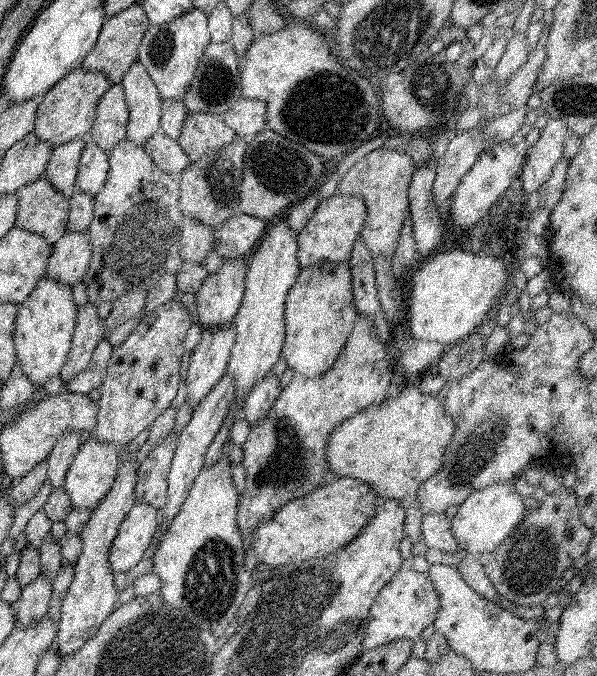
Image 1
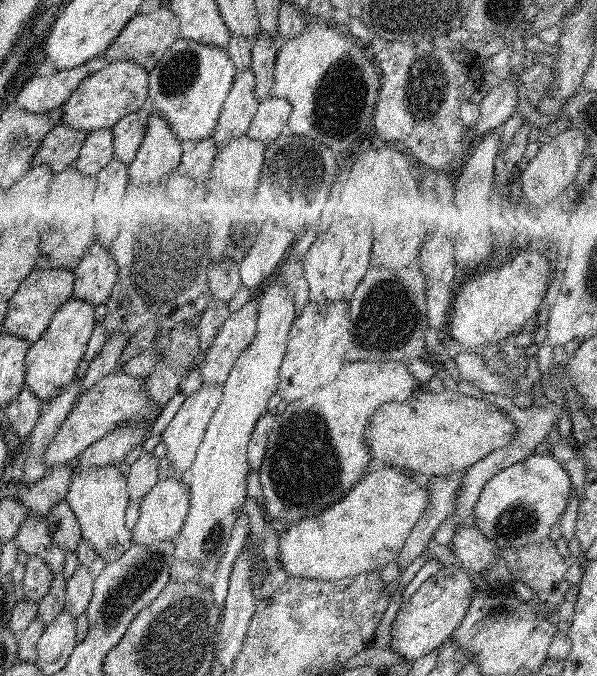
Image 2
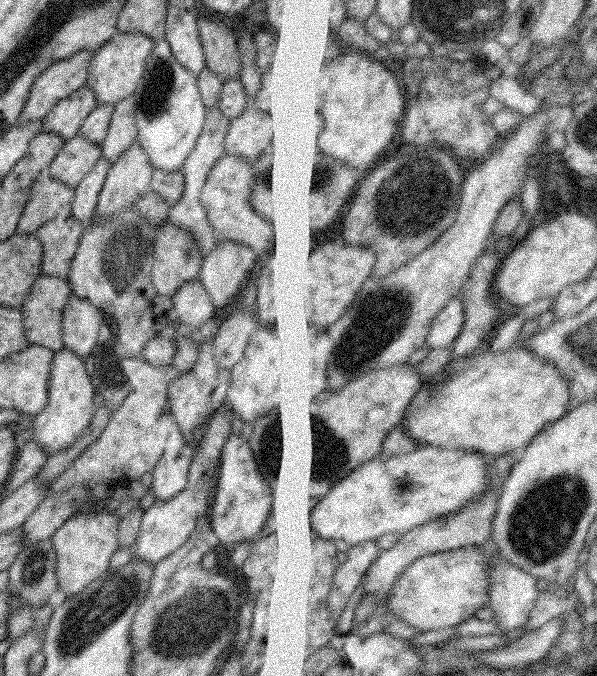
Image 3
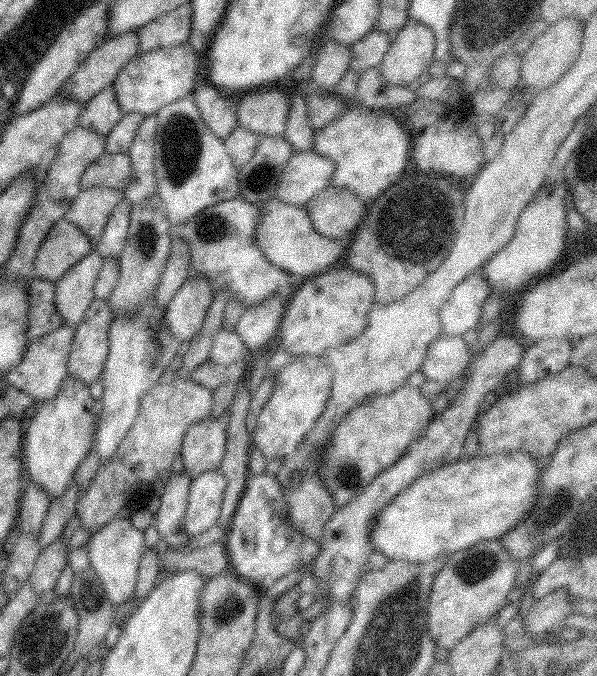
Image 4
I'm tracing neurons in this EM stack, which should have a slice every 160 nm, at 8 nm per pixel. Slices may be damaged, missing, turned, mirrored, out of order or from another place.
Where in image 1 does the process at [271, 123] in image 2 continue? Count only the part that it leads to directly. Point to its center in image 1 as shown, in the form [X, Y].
[249, 120]

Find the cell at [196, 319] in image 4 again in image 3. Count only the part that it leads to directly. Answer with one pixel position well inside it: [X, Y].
[177, 258]

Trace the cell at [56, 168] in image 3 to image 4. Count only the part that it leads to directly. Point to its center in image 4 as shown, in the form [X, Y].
[114, 171]

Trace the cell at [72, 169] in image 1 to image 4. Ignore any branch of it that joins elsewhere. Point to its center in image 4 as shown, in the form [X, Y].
[121, 142]

